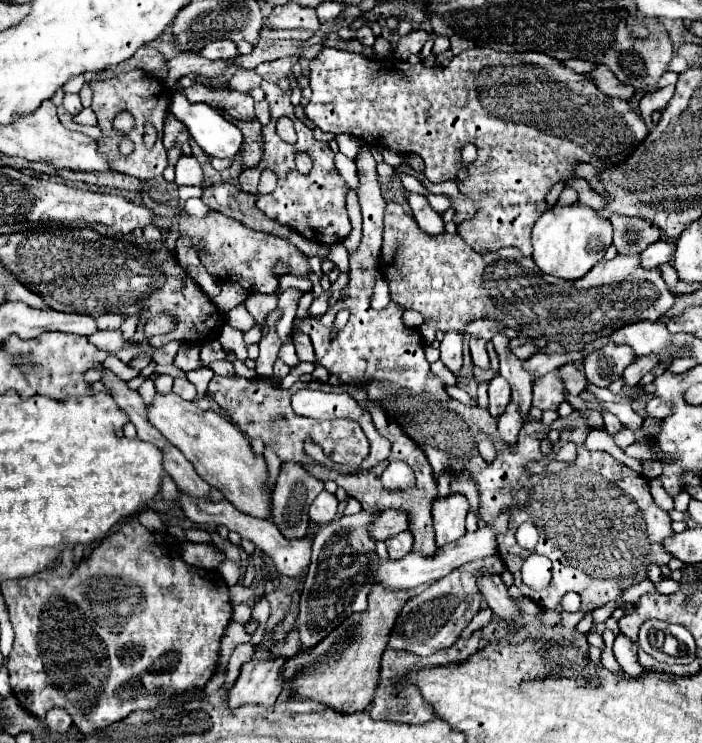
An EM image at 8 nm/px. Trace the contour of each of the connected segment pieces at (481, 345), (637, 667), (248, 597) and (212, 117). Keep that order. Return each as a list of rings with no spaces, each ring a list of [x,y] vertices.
[[[470,339],[470,353],[472,353],[472,363],[474,367],[480,369],[490,369],[490,359],[488,359],[488,351],[486,351],[486,341],[484,339]]]
[[[618,635],[612,649],[614,649],[614,657],[616,657],[616,661],[620,663],[620,667],[622,667],[632,679],[638,679],[644,669],[642,669],[642,665],[638,663],[638,657],[636,657],[636,653],[638,653],[636,643],[632,643],[632,641],[630,641],[628,637],[624,637],[624,635]]]
[[[240,583],[234,585],[234,587],[230,587],[230,603],[232,603],[232,607],[238,605],[238,603],[242,603],[242,601],[248,601],[248,605],[253,608],[256,604],[255,597],[253,589],[242,587]]]
[[[172,93],[170,111],[180,119],[192,139],[208,157],[236,157],[242,149],[242,133],[206,103],[190,103],[180,93]]]

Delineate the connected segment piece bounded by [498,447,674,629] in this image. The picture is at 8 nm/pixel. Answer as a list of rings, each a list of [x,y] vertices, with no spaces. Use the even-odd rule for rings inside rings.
[[[578,447],[578,455],[570,463],[552,459],[552,499],[540,499],[548,497],[548,491],[544,493],[540,483],[544,481],[528,477],[528,473],[522,477],[522,495],[518,495],[516,509],[512,511],[508,533],[498,537],[498,555],[514,575],[514,585],[522,595],[542,609],[564,611],[560,607],[562,597],[568,591],[580,593],[582,609],[578,613],[564,611],[564,627],[572,629],[588,611],[618,601],[630,585],[648,577],[646,567],[650,563],[658,563],[662,567],[672,559],[664,549],[664,541],[674,537],[668,511],[654,503],[648,481],[640,473],[628,469],[608,453]],[[522,523],[536,523],[534,527],[540,533],[538,555],[546,555],[554,565],[552,583],[546,591],[534,591],[520,579],[520,567],[532,553],[516,543],[514,533]]]

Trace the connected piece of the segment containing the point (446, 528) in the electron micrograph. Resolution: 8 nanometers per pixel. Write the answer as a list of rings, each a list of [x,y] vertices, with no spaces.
[[[450,495],[434,501],[432,519],[438,547],[448,545],[450,541],[458,541],[466,533],[464,527],[466,515],[468,515],[468,501],[464,495]]]

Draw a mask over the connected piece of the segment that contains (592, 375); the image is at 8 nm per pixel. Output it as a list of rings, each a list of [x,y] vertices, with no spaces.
[[[606,343],[602,349],[590,353],[584,359],[584,373],[588,383],[608,387],[612,381],[622,377],[622,371],[634,361],[634,353],[626,345]]]

